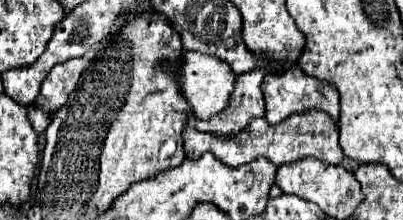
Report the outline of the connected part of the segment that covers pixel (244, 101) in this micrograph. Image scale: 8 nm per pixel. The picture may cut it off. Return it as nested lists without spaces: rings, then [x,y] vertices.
[[[260,66],[238,74],[228,106],[210,120],[198,120],[196,128],[212,134],[232,134],[246,128],[250,118],[264,116],[264,96],[260,86],[266,74],[276,74],[276,70],[270,66]]]

